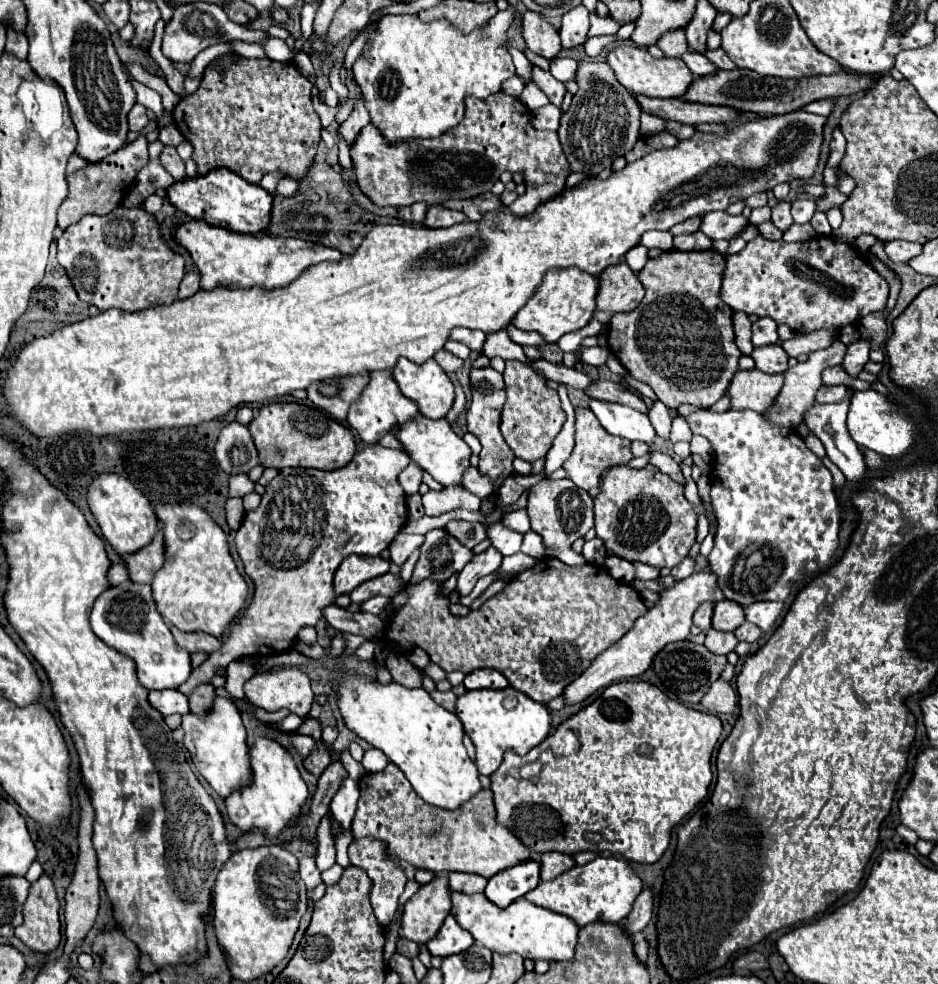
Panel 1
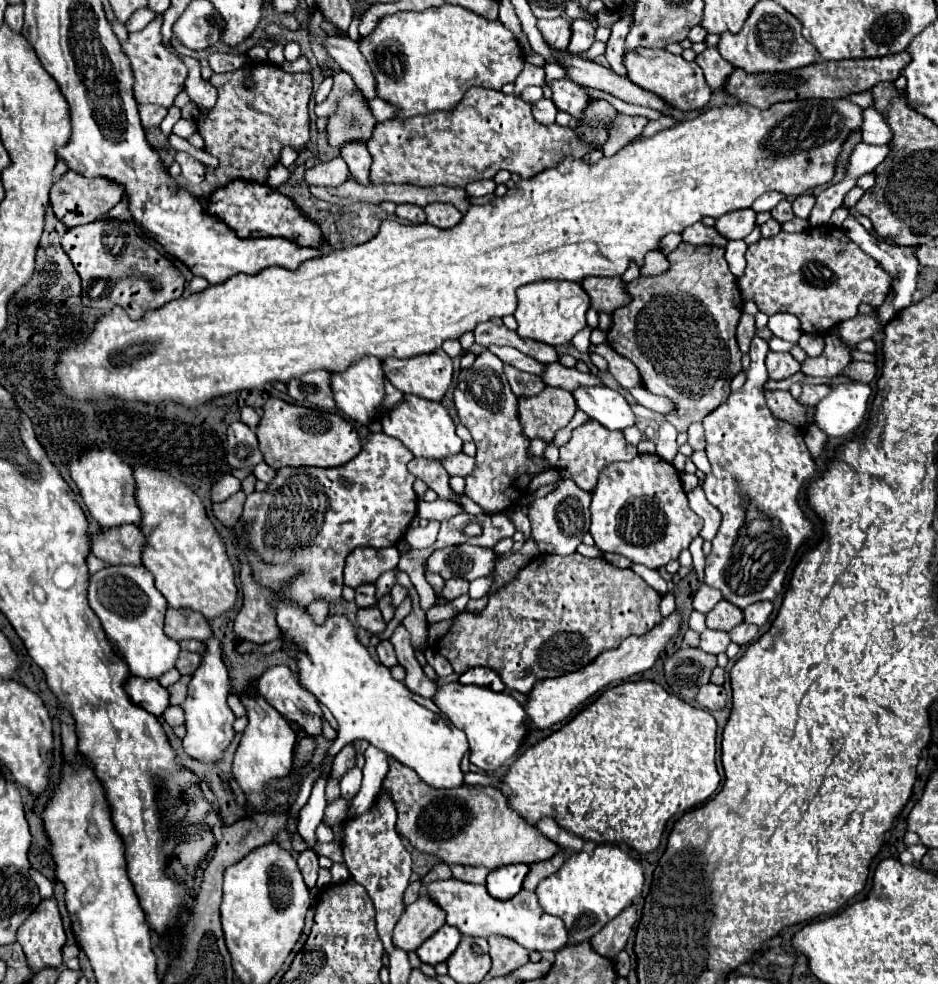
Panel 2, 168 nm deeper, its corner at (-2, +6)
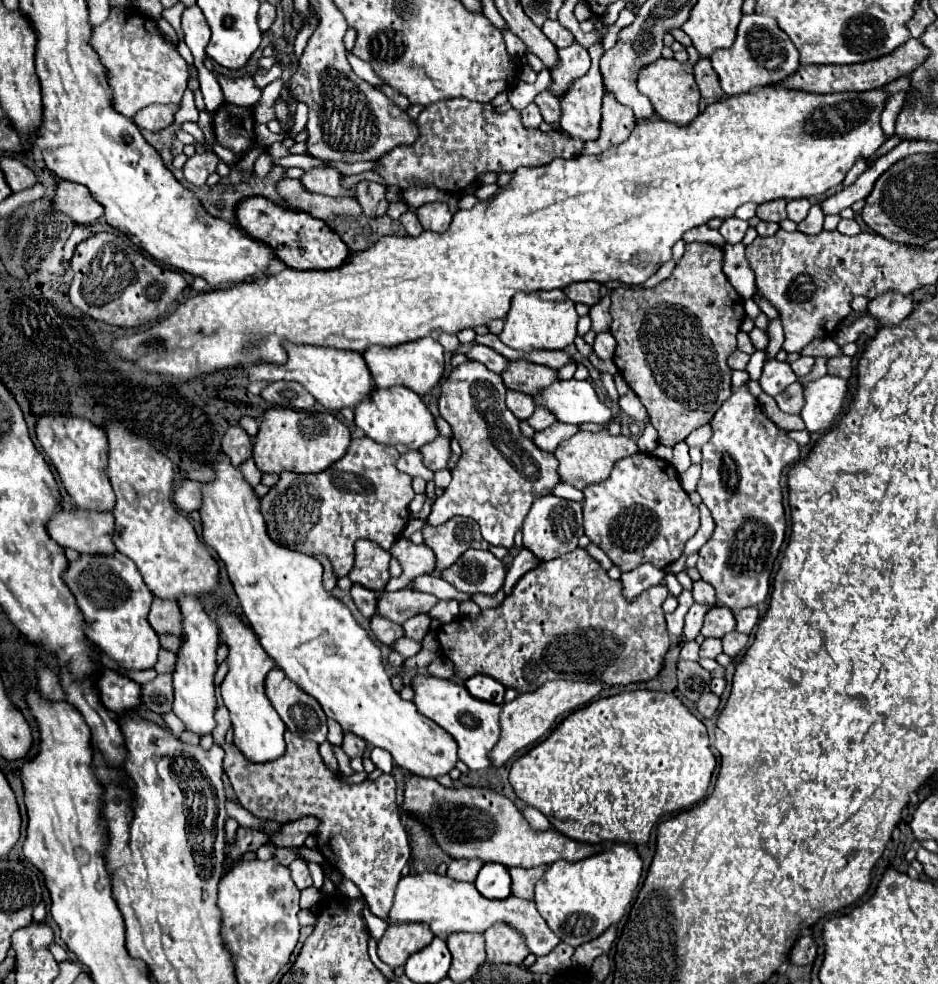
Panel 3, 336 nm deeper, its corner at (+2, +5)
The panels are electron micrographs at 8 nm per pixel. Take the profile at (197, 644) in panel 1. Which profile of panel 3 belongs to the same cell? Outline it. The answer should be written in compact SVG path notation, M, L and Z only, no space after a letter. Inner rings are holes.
M153 597L153 605L147 621L157 633L181 635L181 613L175 601Z

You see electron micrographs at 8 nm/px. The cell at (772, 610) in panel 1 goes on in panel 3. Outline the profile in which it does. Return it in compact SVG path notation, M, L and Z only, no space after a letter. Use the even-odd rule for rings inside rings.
M745 607L745 609L735 611L735 621L737 621L737 627L735 629L739 633L751 633L753 627L757 625L757 621L759 621L757 607Z

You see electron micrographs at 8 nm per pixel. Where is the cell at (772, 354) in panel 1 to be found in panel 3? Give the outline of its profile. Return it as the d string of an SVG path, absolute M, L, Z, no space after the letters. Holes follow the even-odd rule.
M771 359L763 365L763 375L759 379L759 385L767 395L775 397L777 393L781 393L787 385L791 385L795 381L797 381L797 377L791 373L789 363L781 363L781 361Z

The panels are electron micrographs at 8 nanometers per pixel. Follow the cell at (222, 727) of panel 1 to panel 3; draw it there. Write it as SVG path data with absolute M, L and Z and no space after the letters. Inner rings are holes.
M179 597L177 599L181 615L183 615L183 635L181 635L181 647L177 651L177 663L173 671L173 687L175 687L175 701L173 701L173 713L185 721L187 729L203 735L211 733L215 727L215 685L213 677L217 671L215 653L219 647L219 629L205 613L203 605L195 597Z

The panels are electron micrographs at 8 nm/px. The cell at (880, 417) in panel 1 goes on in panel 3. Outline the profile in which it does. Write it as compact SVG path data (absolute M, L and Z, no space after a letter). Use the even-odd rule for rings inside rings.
M825 375L803 383L803 395L805 405L799 415L807 431L829 429L843 413L847 381L835 375Z

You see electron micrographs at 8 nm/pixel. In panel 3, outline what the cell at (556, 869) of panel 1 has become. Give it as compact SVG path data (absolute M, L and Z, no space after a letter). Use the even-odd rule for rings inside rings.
M511 867L509 869L509 875L511 875L511 895L515 895L519 899L531 901L533 899L533 887L541 879L545 869L547 867L531 867L531 869Z

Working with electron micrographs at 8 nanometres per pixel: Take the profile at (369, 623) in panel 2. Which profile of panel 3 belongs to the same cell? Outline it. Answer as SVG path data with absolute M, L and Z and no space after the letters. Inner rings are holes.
M375 615L371 619L371 629L377 635L377 639L381 643L385 643L385 645L393 645L397 639L405 637L405 631L403 631L401 625L397 625L397 623L393 623L393 621L385 619L385 617L379 617L379 615Z

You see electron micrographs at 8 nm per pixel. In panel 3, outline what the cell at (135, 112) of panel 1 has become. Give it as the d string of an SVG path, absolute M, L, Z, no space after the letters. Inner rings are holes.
M151 105L147 109L141 109L133 121L137 127L141 129L149 129L149 131L163 131L169 125L173 125L175 121L175 113L177 113L179 105Z

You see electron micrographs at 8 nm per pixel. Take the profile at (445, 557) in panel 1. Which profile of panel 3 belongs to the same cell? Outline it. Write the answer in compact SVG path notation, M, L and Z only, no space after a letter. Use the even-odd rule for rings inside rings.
M469 549L451 569L443 571L443 579L465 593L495 595L503 587L505 573L505 565L489 551Z

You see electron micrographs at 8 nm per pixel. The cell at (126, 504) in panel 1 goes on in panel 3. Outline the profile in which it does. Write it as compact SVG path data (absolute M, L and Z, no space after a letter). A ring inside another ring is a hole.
M63 413L41 415L35 425L35 435L51 465L57 469L65 491L83 509L113 509L113 489L105 475L107 463L107 437L105 431L95 427L89 419L71 417Z

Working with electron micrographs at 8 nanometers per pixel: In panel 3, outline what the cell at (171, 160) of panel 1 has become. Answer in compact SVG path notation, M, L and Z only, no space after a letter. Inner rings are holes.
M197 153L197 155L189 157L189 161L183 167L183 173L189 183L201 187L201 185L205 185L207 177L217 171L217 165L219 165L219 157L215 153L213 155Z

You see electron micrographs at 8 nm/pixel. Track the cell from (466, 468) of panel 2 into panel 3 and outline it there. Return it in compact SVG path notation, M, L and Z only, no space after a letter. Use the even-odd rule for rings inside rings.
M435 437L433 441L429 441L427 445L423 445L421 449L421 455L423 455L423 463L427 465L427 469L433 469L433 471L439 471L439 469L445 469L447 467L447 461L449 461L449 437Z

